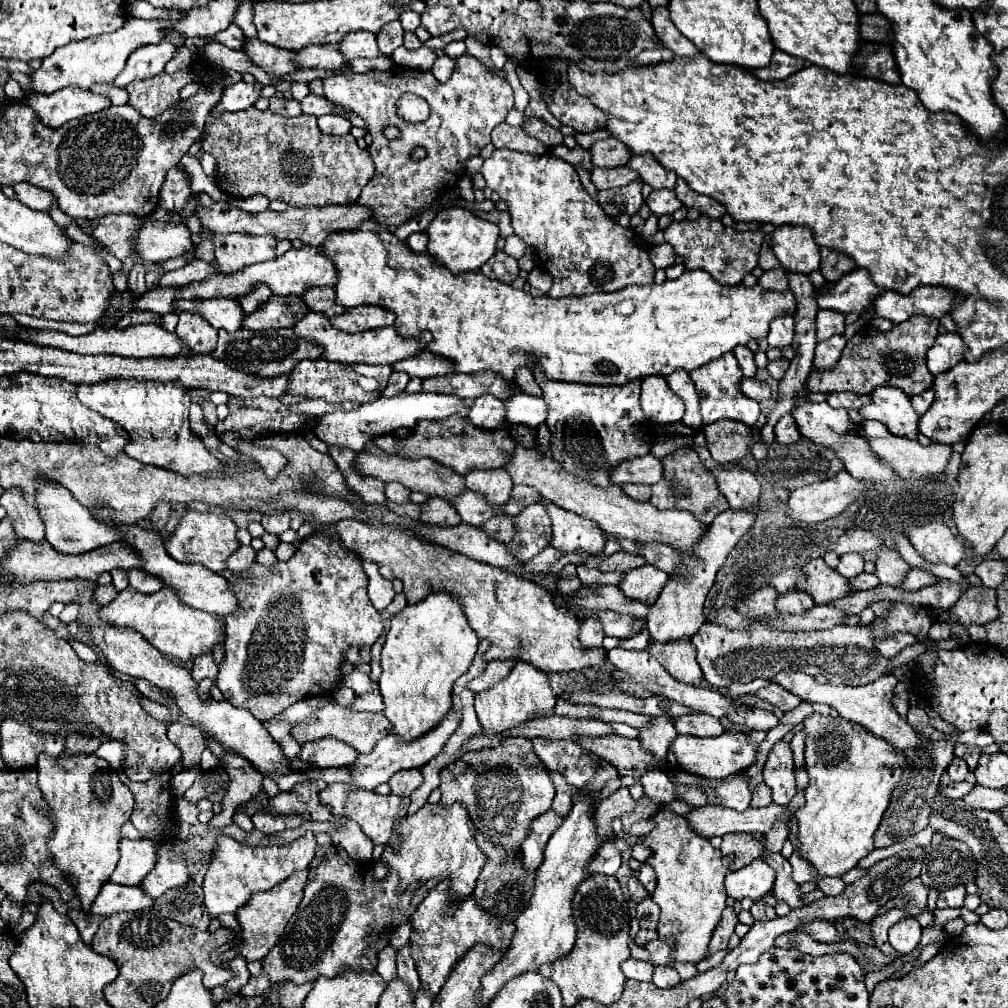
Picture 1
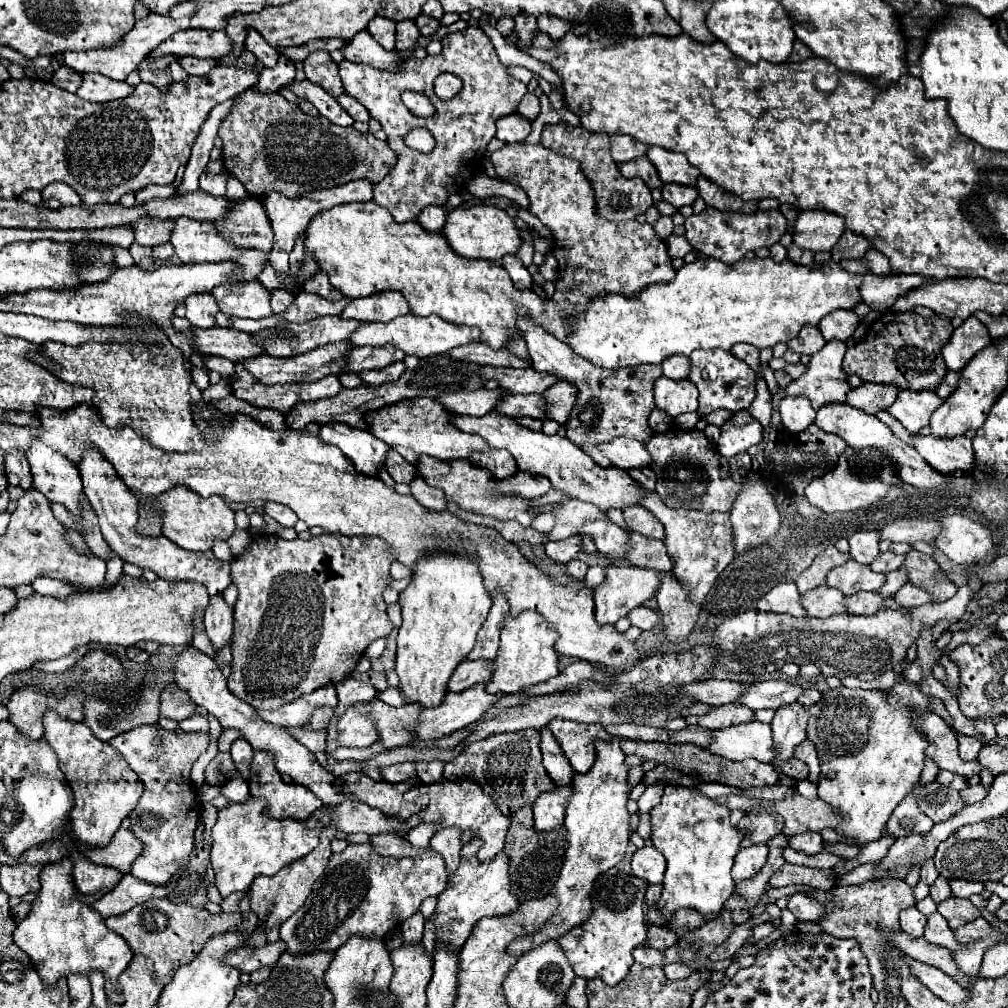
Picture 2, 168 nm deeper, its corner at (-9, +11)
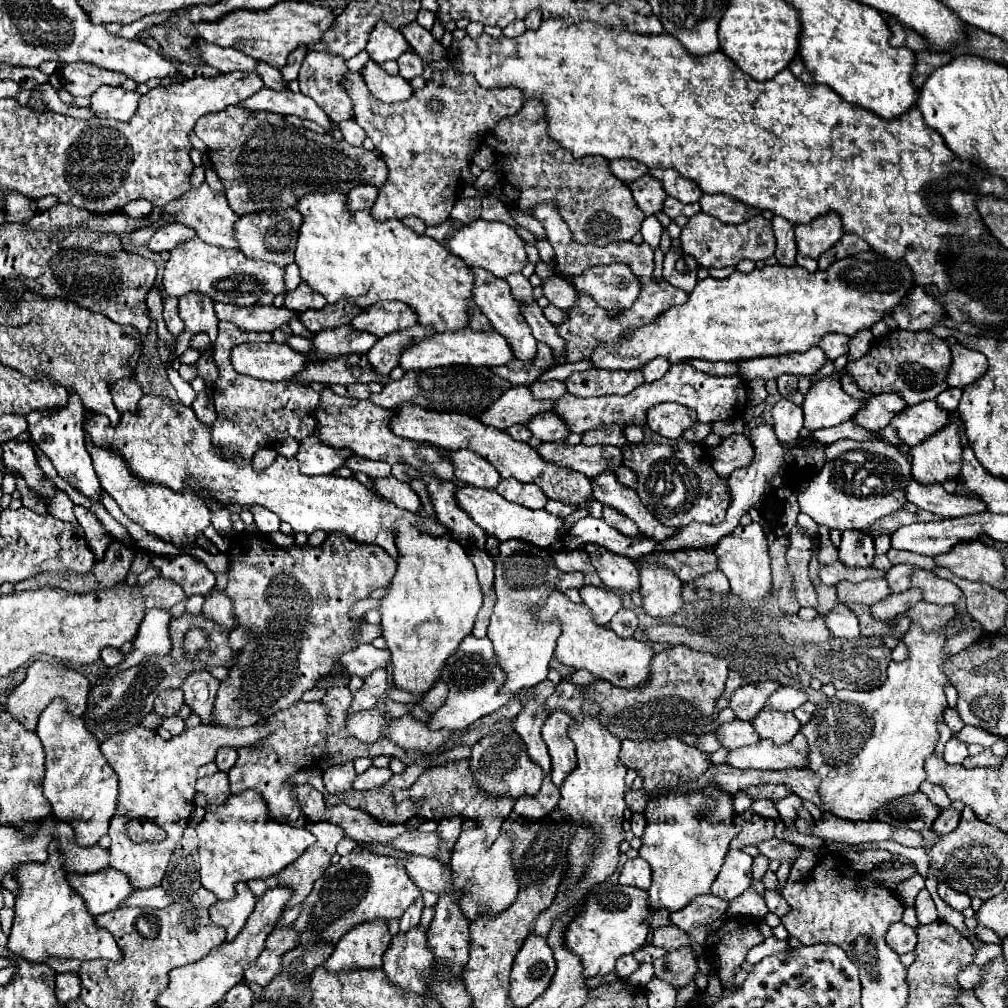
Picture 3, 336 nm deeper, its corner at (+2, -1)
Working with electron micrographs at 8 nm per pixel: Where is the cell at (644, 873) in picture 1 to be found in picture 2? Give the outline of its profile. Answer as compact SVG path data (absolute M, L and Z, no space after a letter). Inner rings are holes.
M655 847L639 849L631 859L633 875L645 879L647 883L661 883L665 875L665 857Z

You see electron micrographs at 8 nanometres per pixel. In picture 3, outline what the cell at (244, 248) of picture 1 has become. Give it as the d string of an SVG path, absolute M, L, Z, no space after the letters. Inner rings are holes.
M202 183L200 187L192 187L188 191L188 195L182 195L180 199L174 199L172 203L168 203L168 207L162 209L162 219L158 223L152 223L148 227L140 227L136 229L128 241L134 243L134 245L146 245L150 241L150 237L160 229L164 227L170 219L174 219L176 223L182 223L186 227L192 227L196 231L196 235L204 241L204 243L210 243L210 245L218 245L218 247L224 247L224 249L236 249L236 241L232 239L232 227L238 219L238 215L230 209L228 201L226 201L226 195L224 193L216 193L210 189L208 183Z

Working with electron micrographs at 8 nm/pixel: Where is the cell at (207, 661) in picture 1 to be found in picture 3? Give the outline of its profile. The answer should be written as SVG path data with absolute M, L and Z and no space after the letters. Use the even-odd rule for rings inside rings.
M216 587L206 595L206 603L202 607L202 613L206 617L210 617L212 621L216 621L218 625L226 627L226 629L234 629L236 627L234 605L232 605L230 597L224 591L216 589Z

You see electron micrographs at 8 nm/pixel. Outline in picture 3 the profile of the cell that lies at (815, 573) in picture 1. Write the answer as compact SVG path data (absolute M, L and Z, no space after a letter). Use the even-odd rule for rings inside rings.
M886 579L862 581L862 583L844 581L836 585L836 591L838 591L838 599L844 603L866 603L866 605L874 605L892 593Z

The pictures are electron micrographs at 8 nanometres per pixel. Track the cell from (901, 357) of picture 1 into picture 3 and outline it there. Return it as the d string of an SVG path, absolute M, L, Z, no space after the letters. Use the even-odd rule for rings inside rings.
M896 329L882 339L876 339L870 353L852 361L844 367L842 373L850 373L862 391L870 393L898 393L910 405L936 399L942 391L948 389L946 373L952 363L952 353L946 341L934 337L928 331L912 333Z

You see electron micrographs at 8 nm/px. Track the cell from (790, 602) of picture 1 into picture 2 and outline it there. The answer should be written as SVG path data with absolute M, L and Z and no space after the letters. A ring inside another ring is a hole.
M819 585L801 595L801 605L809 617L825 619L825 617L831 617L837 613L845 613L845 607L841 601L843 601L843 593L827 587L827 585Z

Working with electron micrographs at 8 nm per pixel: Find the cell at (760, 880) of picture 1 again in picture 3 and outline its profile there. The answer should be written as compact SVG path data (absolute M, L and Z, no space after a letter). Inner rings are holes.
M730 849L724 865L710 887L710 893L732 901L734 897L742 895L752 885L752 857L740 849Z

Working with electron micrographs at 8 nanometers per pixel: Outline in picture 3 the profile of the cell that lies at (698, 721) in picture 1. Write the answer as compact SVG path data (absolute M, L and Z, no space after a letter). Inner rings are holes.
M734 719L734 721L722 723L718 727L718 739L720 739L722 747L726 747L726 749L740 749L744 745L758 743L760 735L756 735L756 731L754 731L750 721Z

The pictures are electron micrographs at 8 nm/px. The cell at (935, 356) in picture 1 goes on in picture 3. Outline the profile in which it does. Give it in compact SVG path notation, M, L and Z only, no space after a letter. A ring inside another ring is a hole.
M960 343L952 345L950 349L952 349L952 367L948 371L950 387L968 387L986 373L988 363L984 355L980 355L978 351L966 349Z

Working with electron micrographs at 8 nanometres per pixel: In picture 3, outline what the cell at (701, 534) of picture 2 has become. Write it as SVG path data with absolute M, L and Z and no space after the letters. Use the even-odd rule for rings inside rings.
M606 469L600 475L592 477L592 495L602 505L610 505L620 513L624 513L626 517L630 517L642 533L650 535L656 541L664 541L672 533L668 527L664 527L648 513L648 509L640 503L634 489L624 487L616 481L616 475L612 469Z

